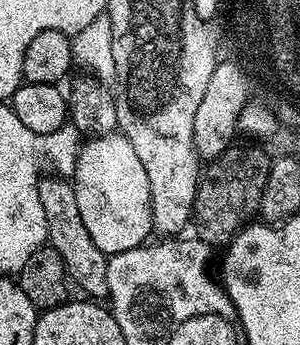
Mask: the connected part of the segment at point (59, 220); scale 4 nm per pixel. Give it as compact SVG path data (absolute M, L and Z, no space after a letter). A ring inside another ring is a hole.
M67 179L40 180L39 194L41 207L45 207L47 220L48 242L54 247L65 263L68 278L86 292L86 296L93 299L103 299L108 293L108 254L96 247L85 223L81 220L81 211L77 211L77 195L74 184Z

